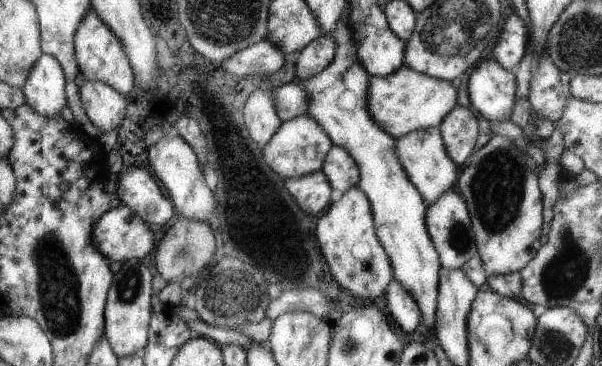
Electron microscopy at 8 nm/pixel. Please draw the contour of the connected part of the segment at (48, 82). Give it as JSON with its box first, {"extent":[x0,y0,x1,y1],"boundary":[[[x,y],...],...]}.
{"extent":[21,53,67,116],"boundary":[[[41,53],[21,88],[25,103],[40,116],[58,116],[60,110],[67,106],[64,84],[65,76],[58,61],[53,56]]]}

